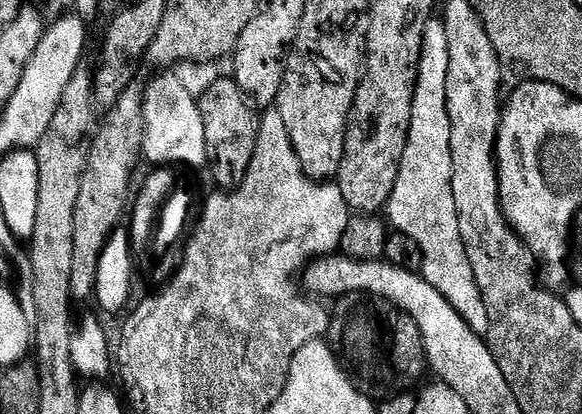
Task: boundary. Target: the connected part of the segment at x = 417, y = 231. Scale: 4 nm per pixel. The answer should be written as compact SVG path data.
M434 19L427 23L427 31L423 35L407 147L403 151L393 194L389 196L387 221L396 232L411 235L411 239L419 243L419 251L423 255L420 274L427 279L427 283L431 283L431 287L435 287L435 291L439 291L439 295L451 303L451 307L474 332L485 335L489 332L487 307L483 307L483 295L479 295L479 283L475 283L475 271L471 271L471 259L467 259L463 235L459 235L459 215L455 211L455 195L451 195L451 119L447 115L447 67L451 67L447 27L444 20Z

